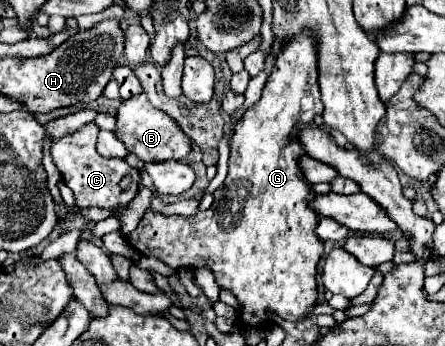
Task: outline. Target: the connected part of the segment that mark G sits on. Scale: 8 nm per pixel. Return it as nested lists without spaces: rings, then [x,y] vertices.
[[[301,33],[299,37],[291,39],[287,43],[287,47],[279,53],[277,61],[275,61],[275,67],[265,83],[265,89],[263,89],[263,95],[261,99],[239,119],[239,123],[235,125],[235,133],[231,137],[231,157],[229,157],[229,173],[227,173],[227,179],[223,183],[221,189],[215,191],[215,201],[213,205],[207,209],[207,211],[201,211],[197,215],[191,215],[191,217],[181,217],[181,215],[159,215],[159,213],[145,213],[145,217],[141,219],[141,223],[137,225],[137,229],[127,237],[127,241],[131,243],[131,247],[135,247],[141,255],[149,257],[157,257],[161,259],[163,263],[171,265],[173,269],[179,269],[179,267],[209,267],[215,275],[215,281],[221,289],[229,289],[237,301],[239,301],[239,321],[243,323],[243,327],[247,329],[259,329],[259,327],[265,327],[265,325],[271,325],[273,323],[273,315],[279,315],[287,321],[299,321],[299,319],[305,319],[309,315],[309,311],[315,307],[315,301],[317,301],[317,285],[315,285],[315,275],[317,275],[317,263],[323,255],[323,243],[319,241],[319,237],[315,235],[315,227],[317,227],[317,221],[319,221],[319,215],[309,207],[309,201],[315,197],[315,193],[311,191],[311,185],[303,179],[303,173],[297,165],[299,157],[305,155],[301,145],[297,143],[297,131],[299,127],[307,125],[309,121],[313,121],[315,113],[321,113],[323,111],[323,103],[321,103],[321,97],[319,97],[319,83],[317,83],[317,47],[315,47],[315,37],[311,33]]]

